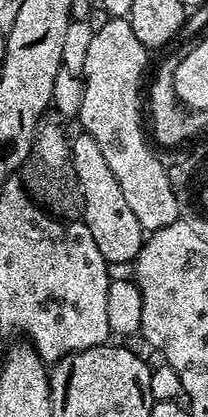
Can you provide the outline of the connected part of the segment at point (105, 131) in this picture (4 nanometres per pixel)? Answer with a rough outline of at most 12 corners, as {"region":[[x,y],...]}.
{"region":[[108,17],[83,54],[82,133],[145,232],[180,221],[143,139],[149,52]]}

